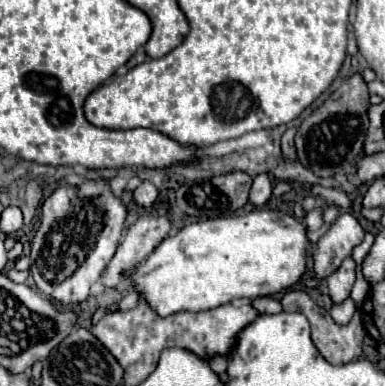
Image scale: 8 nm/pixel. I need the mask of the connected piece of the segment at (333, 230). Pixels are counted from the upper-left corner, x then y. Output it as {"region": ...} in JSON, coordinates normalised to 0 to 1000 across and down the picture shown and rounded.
{"region":[[[909,552],[878,557],[878,567],[857,583],[857,593],[826,619],[816,640],[821,718],[842,723],[868,697],[878,697],[888,671],[904,666],[909,650],[930,630],[940,630],[940,619],[945,593],[935,588],[935,578]]]}

